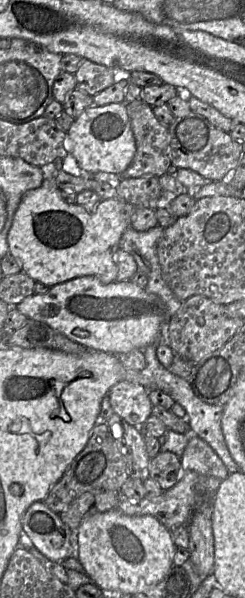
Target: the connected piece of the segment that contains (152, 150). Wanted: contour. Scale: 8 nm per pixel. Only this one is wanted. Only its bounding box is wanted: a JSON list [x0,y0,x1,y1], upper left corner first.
[119,100,172,179]

